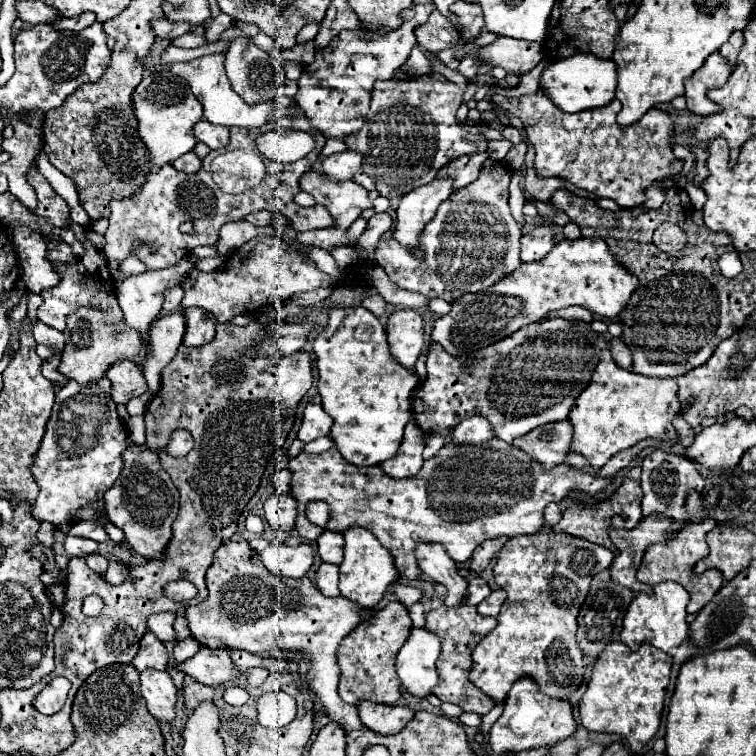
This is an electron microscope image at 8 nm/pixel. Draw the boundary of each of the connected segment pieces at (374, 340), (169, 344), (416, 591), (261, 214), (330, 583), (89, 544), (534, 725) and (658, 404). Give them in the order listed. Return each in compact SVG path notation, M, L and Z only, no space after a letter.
M329 307L329 325L313 341L313 351L317 355L317 389L321 395L321 407L333 417L333 427L329 437L333 439L337 451L343 459L357 467L381 465L385 459L395 457L399 443L403 439L405 425L411 421L411 391L419 383L417 371L407 371L387 347L387 337L383 325L373 313L363 307Z
M179 311L163 315L151 325L151 333L149 333L151 351L145 355L145 361L141 365L151 393L159 391L161 369L175 357L183 333L185 333L185 315Z
M395 581L395 585L393 585L393 593L395 593L397 601L405 603L405 607L411 607L411 605L417 603L417 601L421 599L421 595L423 595L423 591L421 591L419 587L403 585L403 583L399 583L399 581Z
M258 211L247 215L245 219L253 225L266 227L270 225L273 216L272 212Z
M321 563L321 567L317 569L317 577L315 577L319 591L325 597L339 597L337 581L339 581L339 567L331 563Z
M71 535L65 537L65 551L71 557L87 557L87 555L93 555L93 553L97 553L97 547L99 547L99 543L91 541L91 539L71 537Z
M523 677L519 679L505 701L503 715L497 719L497 723L491 727L489 733L489 745L495 755L507 755L507 753L519 753L519 751L529 751L529 749L539 749L539 747L553 747L559 741L571 737L575 733L575 719L571 713L569 701L559 701L543 695L539 691L539 685Z
M603 351L591 383L579 395L579 399L575 399L575 407L571 407L571 451L583 455L593 469L601 469L615 453L633 447L641 439L653 437L673 441L675 429L671 421L677 415L677 409L679 399L675 379L651 379L621 369L611 359L611 353Z

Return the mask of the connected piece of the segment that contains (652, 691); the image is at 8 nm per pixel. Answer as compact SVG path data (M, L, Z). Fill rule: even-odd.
M609 643L595 661L593 677L579 703L583 727L623 735L631 751L639 753L659 729L671 663L673 659L667 653L651 645L641 645L637 651L631 651L625 643Z

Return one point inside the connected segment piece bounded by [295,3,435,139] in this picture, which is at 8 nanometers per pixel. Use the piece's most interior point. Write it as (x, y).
(334, 91)

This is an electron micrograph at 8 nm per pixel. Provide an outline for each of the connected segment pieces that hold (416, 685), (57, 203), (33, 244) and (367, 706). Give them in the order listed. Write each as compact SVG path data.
M425 627L411 629L411 635L397 653L395 661L397 675L411 695L425 699L437 685L439 677L435 661L439 657L439 649L439 639L431 635L431 631L427 631Z
M29 169L27 183L35 189L35 195L37 195L35 215L43 217L47 223L55 227L67 229L71 225L71 215L69 215L69 205L65 203L65 199L53 191L49 181L37 169Z
M13 227L9 229L9 237L15 245L21 279L29 293L41 293L61 281L59 271L47 259L47 245L39 233L29 227Z
M361 701L357 711L363 725L381 735L399 733L405 727L405 723L409 723L415 715L415 711L405 705L379 705L371 701Z

